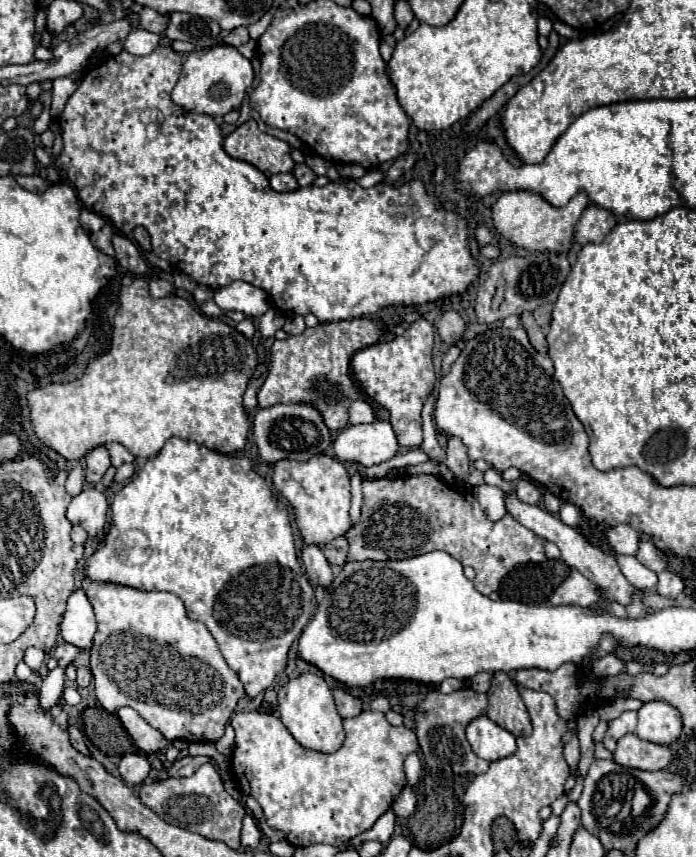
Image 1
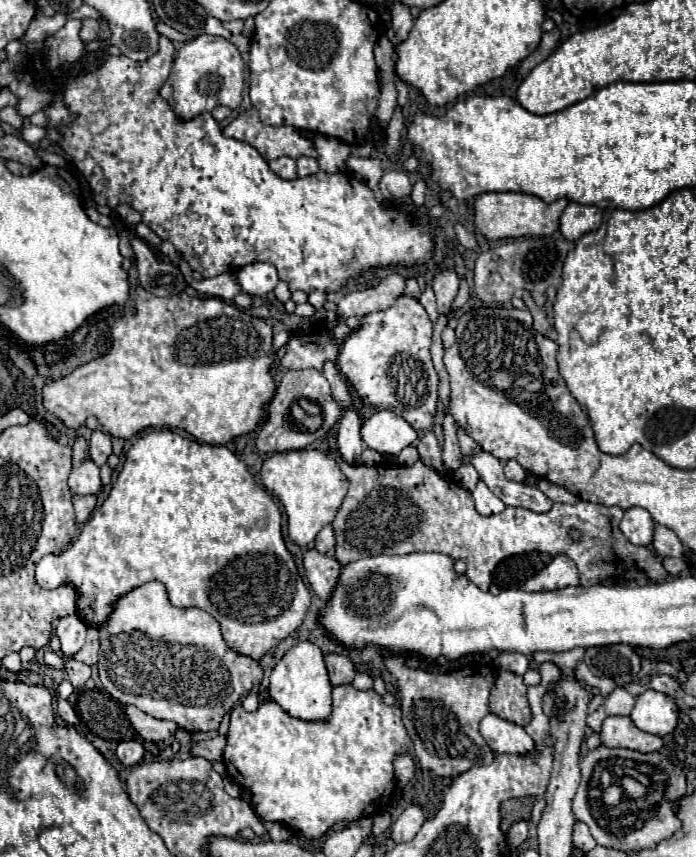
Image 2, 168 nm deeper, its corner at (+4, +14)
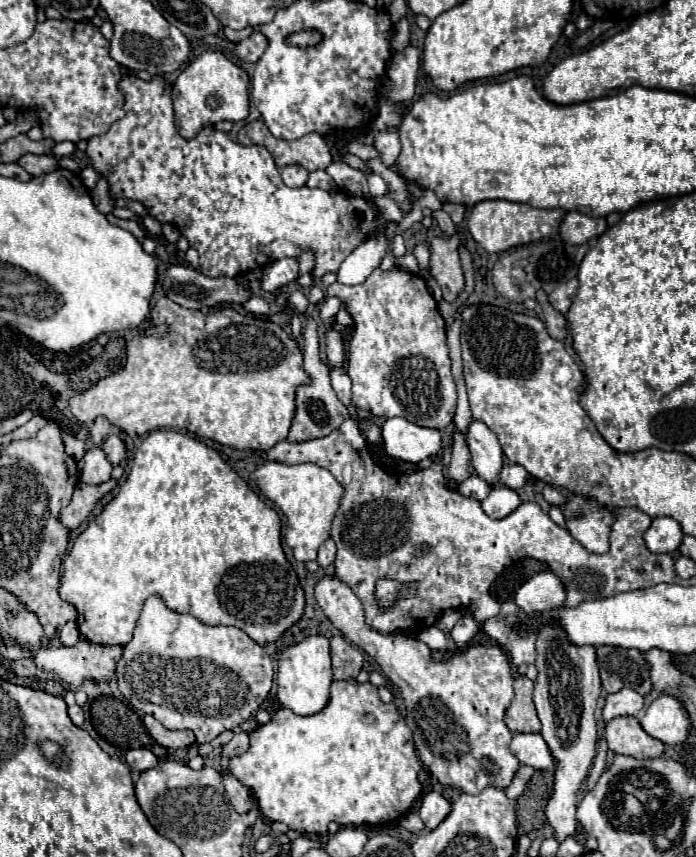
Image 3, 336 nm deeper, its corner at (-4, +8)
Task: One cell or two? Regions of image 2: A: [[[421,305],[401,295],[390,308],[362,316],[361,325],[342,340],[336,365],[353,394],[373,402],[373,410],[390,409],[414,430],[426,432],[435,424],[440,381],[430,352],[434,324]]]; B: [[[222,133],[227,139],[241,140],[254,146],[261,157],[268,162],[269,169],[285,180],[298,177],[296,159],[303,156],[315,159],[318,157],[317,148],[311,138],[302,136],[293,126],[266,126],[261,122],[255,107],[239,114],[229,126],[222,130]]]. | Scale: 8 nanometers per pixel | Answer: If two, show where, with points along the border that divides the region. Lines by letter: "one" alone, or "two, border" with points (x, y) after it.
A: one
B: two, border (295, 159), (281, 156), (272, 159), (268, 163)

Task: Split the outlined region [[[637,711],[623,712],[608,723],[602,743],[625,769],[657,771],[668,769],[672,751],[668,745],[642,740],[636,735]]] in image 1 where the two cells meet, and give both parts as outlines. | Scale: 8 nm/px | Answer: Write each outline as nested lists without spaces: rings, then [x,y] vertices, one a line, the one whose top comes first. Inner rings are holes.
[[[637,711],[623,712],[618,718],[611,720],[608,723],[608,730],[606,731],[605,737],[602,739],[605,748],[614,753],[619,739],[626,736],[626,734],[636,733],[637,723]]]
[[[629,733],[617,741],[613,759],[625,769],[657,771],[668,769],[672,762],[672,751],[668,745],[655,744]]]

